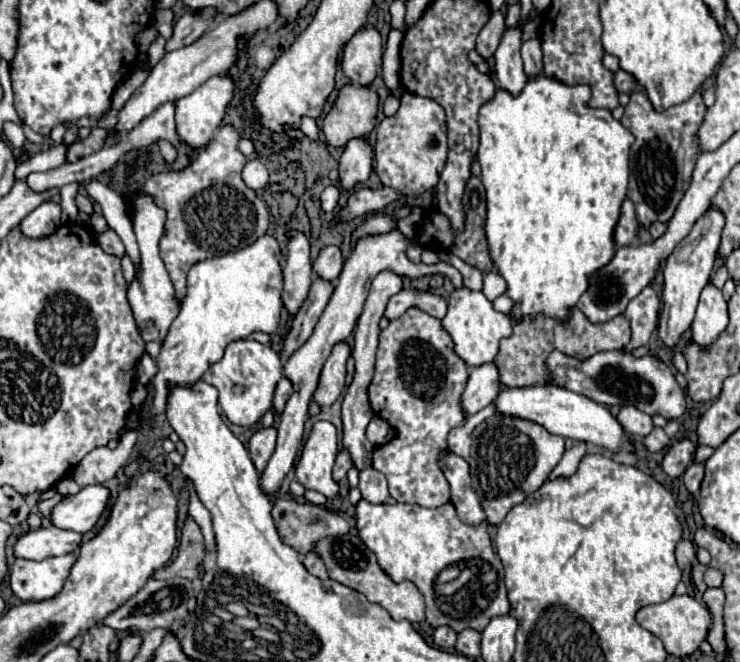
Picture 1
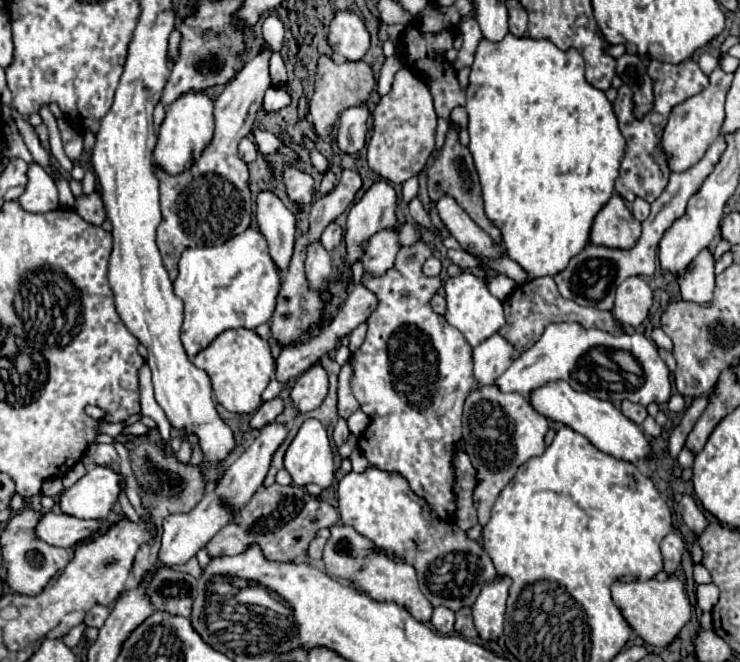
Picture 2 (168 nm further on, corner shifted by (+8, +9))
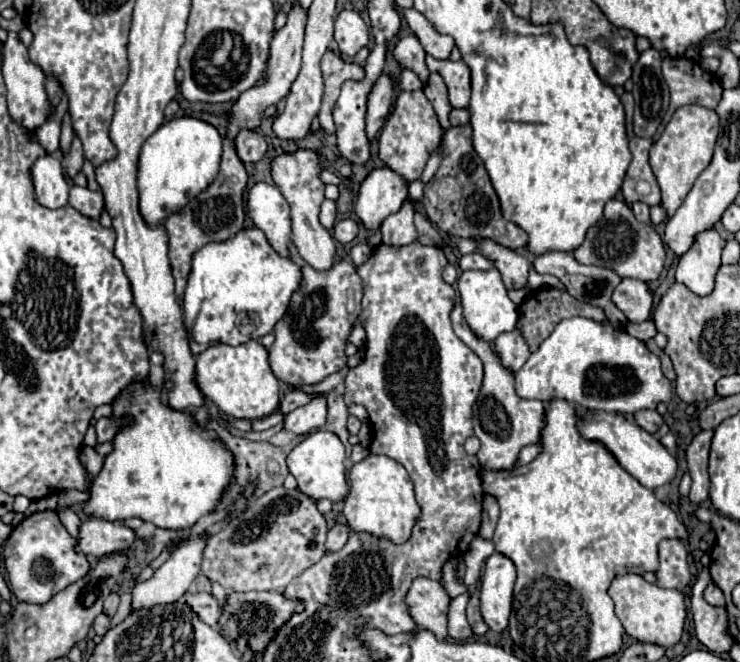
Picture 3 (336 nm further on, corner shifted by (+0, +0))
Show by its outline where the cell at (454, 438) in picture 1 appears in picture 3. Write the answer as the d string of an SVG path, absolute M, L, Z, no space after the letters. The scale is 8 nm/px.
M569 318L557 324L553 334L515 374L515 392L529 400L567 400L595 412L633 414L643 408L655 410L659 402L669 404L673 386L661 372L661 360L647 350L645 342L611 324Z

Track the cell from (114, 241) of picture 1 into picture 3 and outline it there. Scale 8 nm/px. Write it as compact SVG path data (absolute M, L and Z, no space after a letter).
M73 186L69 192L69 204L81 212L87 218L99 220L101 212L105 208L105 198L103 192L93 192L89 188L81 188L81 186Z

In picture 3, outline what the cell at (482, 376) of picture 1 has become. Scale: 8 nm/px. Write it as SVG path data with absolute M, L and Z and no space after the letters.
M513 330L511 334L501 334L493 342L493 348L495 348L501 364L513 374L519 372L519 368L527 362L529 354L531 354L519 330Z

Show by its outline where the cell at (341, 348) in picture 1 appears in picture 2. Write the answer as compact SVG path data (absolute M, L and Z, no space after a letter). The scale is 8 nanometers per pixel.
M315 363L311 369L307 369L293 385L289 397L291 397L291 405L297 407L299 413L309 413L313 409L317 409L325 395L327 395L327 371Z

